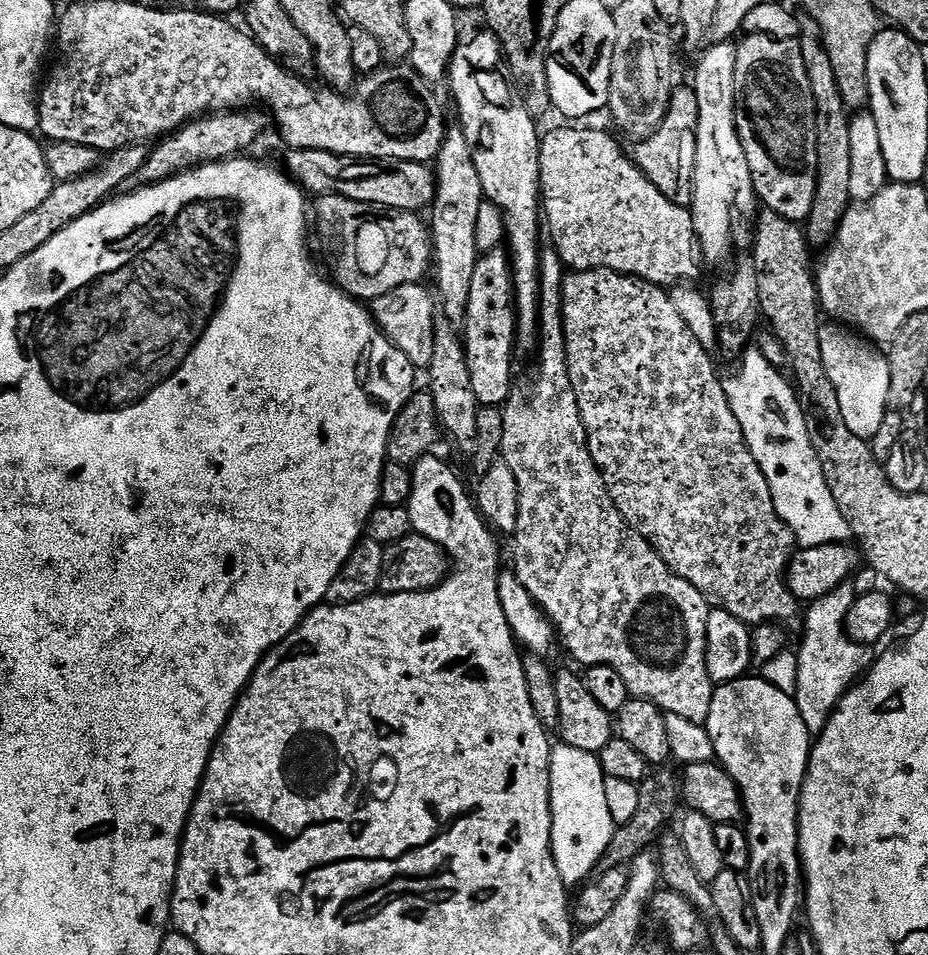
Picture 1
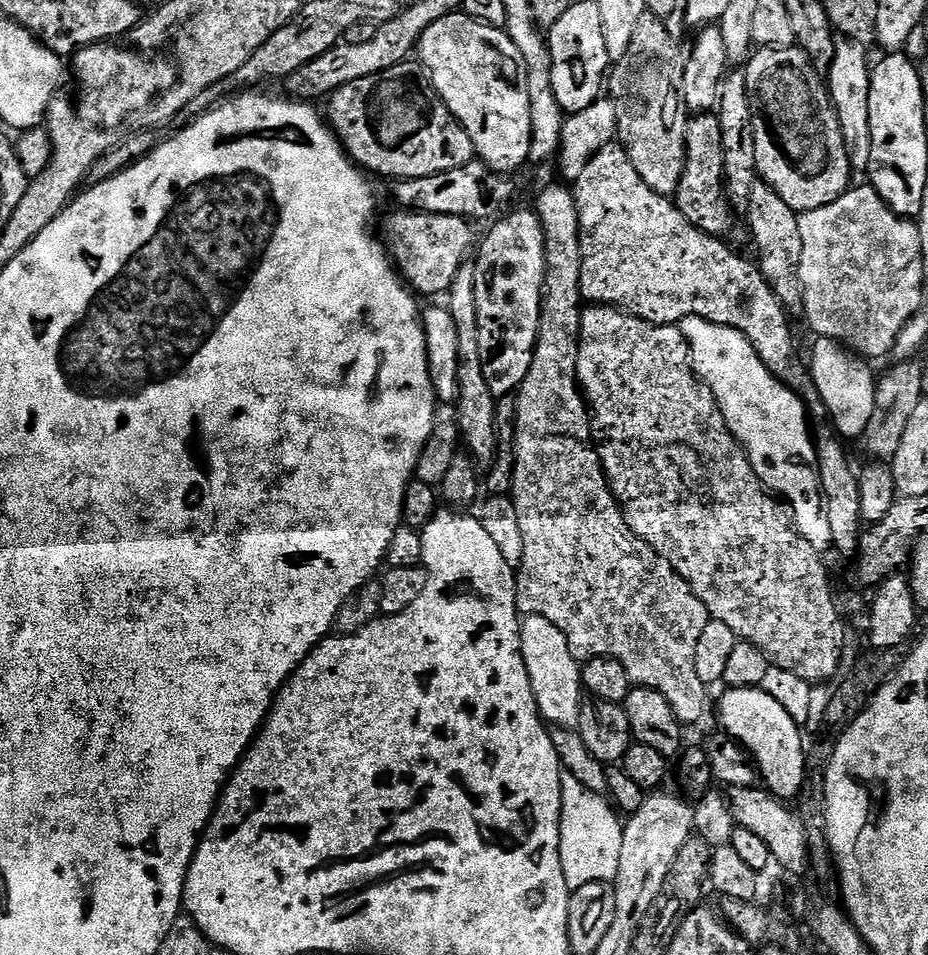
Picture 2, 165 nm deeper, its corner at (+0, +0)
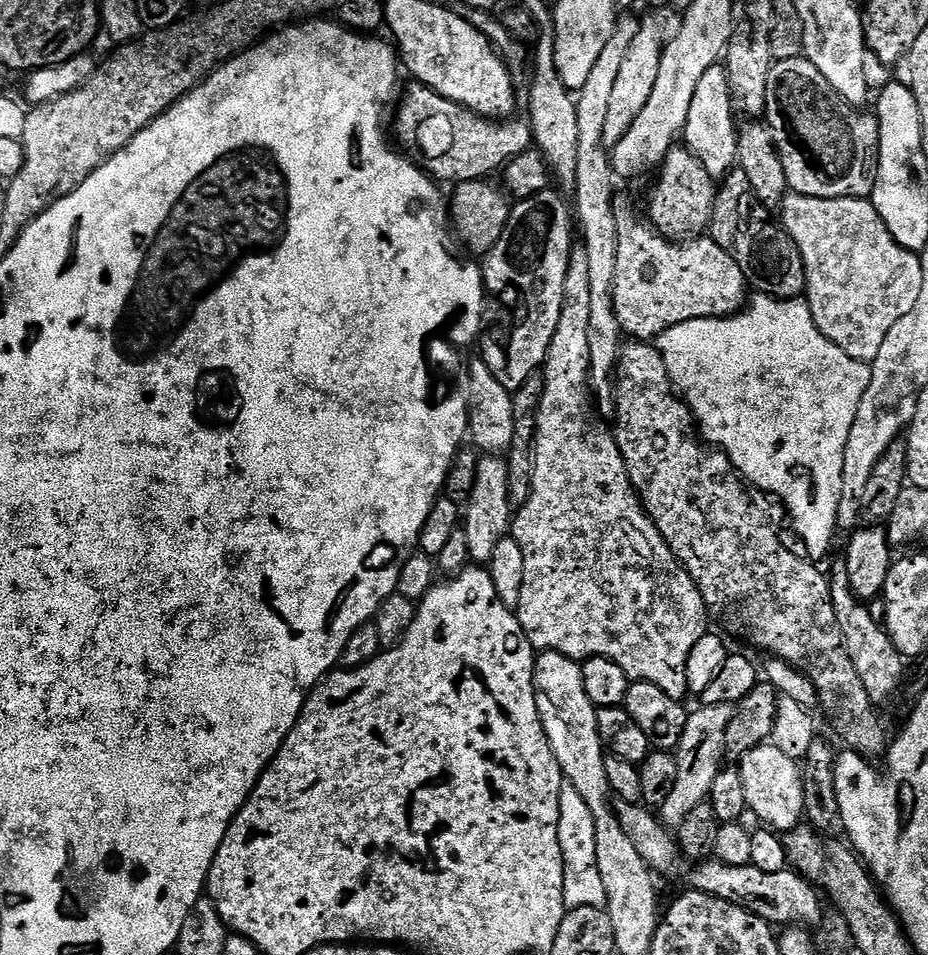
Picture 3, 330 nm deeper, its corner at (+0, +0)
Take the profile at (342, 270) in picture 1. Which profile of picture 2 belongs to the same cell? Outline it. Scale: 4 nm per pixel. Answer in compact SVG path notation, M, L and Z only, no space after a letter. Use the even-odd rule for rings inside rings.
M396 210L384 224L382 240L405 285L421 297L436 296L439 292L440 295L447 293L454 274L458 274L460 267L473 255L478 232L476 236L471 227L475 228L462 216Z

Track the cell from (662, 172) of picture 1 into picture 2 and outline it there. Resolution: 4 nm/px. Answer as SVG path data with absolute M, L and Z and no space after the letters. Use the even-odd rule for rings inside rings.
M696 114L689 119L684 173L674 203L686 222L690 222L698 230L717 238L728 238L731 234L737 217L732 205L728 203L728 195L724 192L724 150L719 115Z

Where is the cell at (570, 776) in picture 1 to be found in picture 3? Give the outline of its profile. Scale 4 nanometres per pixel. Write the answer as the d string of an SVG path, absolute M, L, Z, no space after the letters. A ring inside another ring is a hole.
M567 782L560 791L558 842L562 846L562 862L564 863L565 909L578 906L604 908L607 896L598 870L597 847L594 842L594 814L590 814L590 806L586 806L582 794L578 794L578 790L574 790L574 786Z

